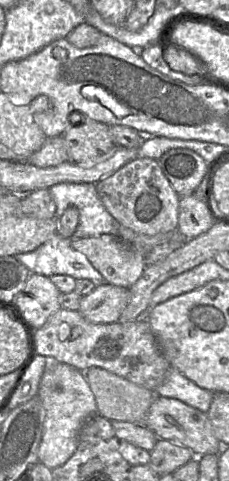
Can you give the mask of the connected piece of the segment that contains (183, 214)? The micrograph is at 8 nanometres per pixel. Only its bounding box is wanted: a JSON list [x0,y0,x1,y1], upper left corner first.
[177,194,213,241]

